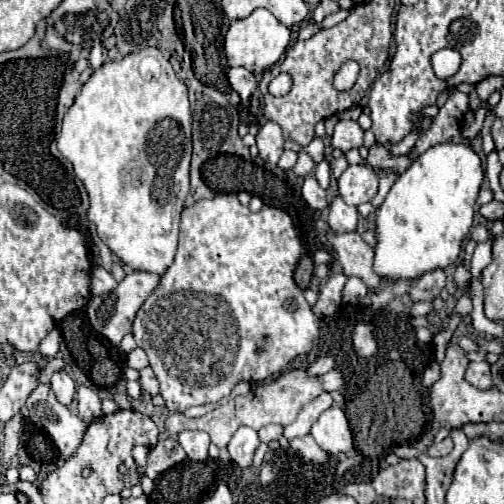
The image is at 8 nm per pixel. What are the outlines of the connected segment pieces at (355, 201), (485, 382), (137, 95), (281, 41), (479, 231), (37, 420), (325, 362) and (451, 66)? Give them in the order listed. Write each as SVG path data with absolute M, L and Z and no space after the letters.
M365 164L349 166L339 176L339 194L349 206L359 206L363 202L371 202L377 194L377 176Z
M485 360L481 362L469 362L467 370L465 370L465 380L469 384L473 384L475 388L481 388L481 390L487 390L491 388L491 380L489 380L489 364Z
M145 48L137 54L127 54L119 62L109 60L97 68L65 112L57 148L73 164L77 178L87 188L91 200L89 220L97 226L99 238L133 270L163 276L173 264L177 250L177 216L189 194L191 160L187 86L175 76L163 52L159 48Z
M257 8L247 18L235 20L231 24L229 32L225 34L225 56L227 56L227 62L229 62L229 66L243 66L249 72L261 74L261 72L269 70L281 58L281 54L287 50L289 34L291 34L289 28L285 24L281 24L269 10Z
M479 224L479 226L475 226L475 228L471 230L471 234L469 234L469 238L475 240L477 244L489 240L489 236L491 236L491 230L487 228L487 224Z
M39 384L27 400L29 420L47 430L63 460L69 460L83 442L87 422L57 402L49 384Z
M325 354L323 358L319 358L319 360L309 368L309 374L313 374L313 376L321 376L321 374L333 370L335 366L337 366L337 364L335 364L335 356L333 356L333 354Z
M443 48L443 50L433 54L431 62L433 62L433 70L437 72L437 76L449 78L449 76L453 76L453 72L457 72L457 68L461 64L461 58L459 58L459 54L455 50Z

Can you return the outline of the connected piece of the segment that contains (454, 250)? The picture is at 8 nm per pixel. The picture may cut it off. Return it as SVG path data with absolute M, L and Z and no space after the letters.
M443 142L419 154L417 160L413 160L411 166L397 178L385 202L377 210L375 272L379 276L385 276L387 280L419 278L425 272L453 264L459 258L461 240L471 230L473 214L475 214L475 200L477 200L481 184L483 184L483 162L469 142Z

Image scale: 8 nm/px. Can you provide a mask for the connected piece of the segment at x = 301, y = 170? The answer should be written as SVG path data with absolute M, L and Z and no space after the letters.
M301 152L301 154L299 154L297 164L293 166L293 172L295 172L297 176L309 176L313 168L315 168L315 162L311 160L311 156L309 156L309 154L305 154L305 152Z

